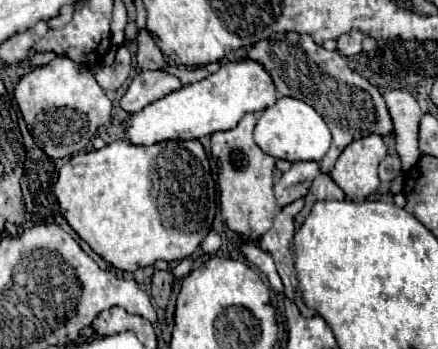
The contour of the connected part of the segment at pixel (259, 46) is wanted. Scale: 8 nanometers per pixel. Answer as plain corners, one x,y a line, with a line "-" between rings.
280,33
272,35
260,43
256,43
244,59
252,59
260,63
276,85
276,91
286,97
300,99
312,105
326,121
332,131
332,145
324,159
320,161
322,173
330,173
340,153
356,139
378,133
382,137
394,135
392,119
388,107
380,95
380,91
370,85
364,77
348,67
348,61
340,57
336,51
326,51
324,47
316,45
310,35
300,33

